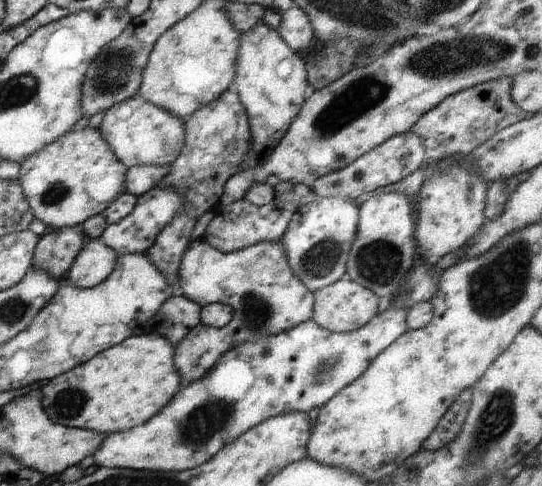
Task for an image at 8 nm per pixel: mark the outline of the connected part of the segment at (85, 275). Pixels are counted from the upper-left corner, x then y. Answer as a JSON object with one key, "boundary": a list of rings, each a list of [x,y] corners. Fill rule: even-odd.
{"boundary":[[[88,239],[70,266],[65,282],[77,288],[93,288],[112,274],[118,257],[99,239]]]}

